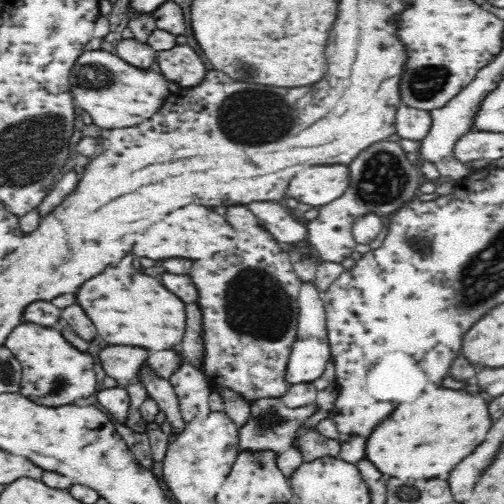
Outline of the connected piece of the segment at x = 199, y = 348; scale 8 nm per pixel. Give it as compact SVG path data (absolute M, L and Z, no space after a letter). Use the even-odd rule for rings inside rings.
M188 303L184 308L186 313L186 327L183 340L178 348L190 364L194 365L198 371L202 371L204 341L202 333L202 311L198 303Z

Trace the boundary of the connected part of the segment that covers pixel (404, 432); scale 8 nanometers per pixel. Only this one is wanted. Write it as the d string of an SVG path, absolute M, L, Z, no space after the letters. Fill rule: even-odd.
M440 388L440 396L422 404L400 404L366 442L366 458L382 472L394 478L436 479L448 474L474 448L486 440L492 420L487 403L482 398L466 394L462 389Z

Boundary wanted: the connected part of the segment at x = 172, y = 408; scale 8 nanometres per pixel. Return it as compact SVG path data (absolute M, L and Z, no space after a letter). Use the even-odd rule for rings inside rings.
M146 365L139 371L137 377L146 387L149 399L153 399L158 404L159 411L169 422L171 426L169 438L174 440L184 430L187 422L181 415L179 401L172 384L168 379L156 376Z

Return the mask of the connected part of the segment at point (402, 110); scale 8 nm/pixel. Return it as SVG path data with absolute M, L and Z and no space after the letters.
M401 104L396 116L396 133L408 140L422 140L432 126L432 115L421 108Z

